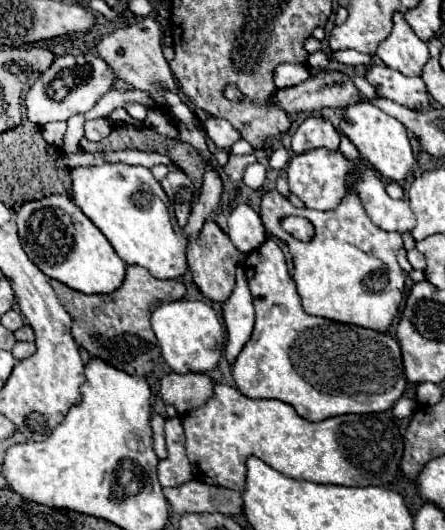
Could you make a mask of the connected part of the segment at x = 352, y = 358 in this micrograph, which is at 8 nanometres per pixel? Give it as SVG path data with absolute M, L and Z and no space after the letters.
M267 240L265 244L261 244L261 248L247 254L245 274L253 294L257 318L255 318L253 336L235 358L231 370L237 388L245 396L283 400L291 404L299 416L311 422L319 422L341 414L369 414L393 408L393 404L403 396L407 386L401 348L393 336L361 326L309 316L303 310L295 282L287 272L285 256L273 240Z

